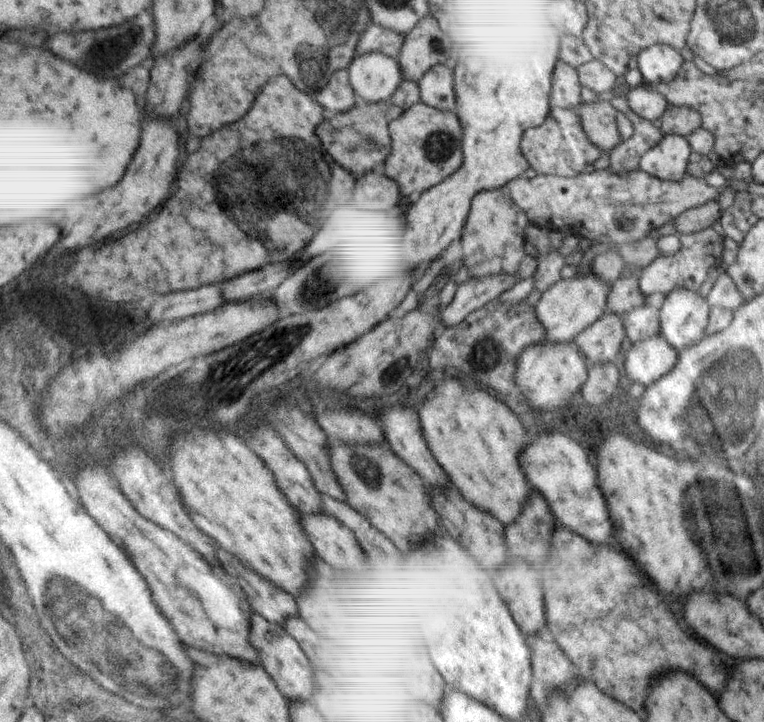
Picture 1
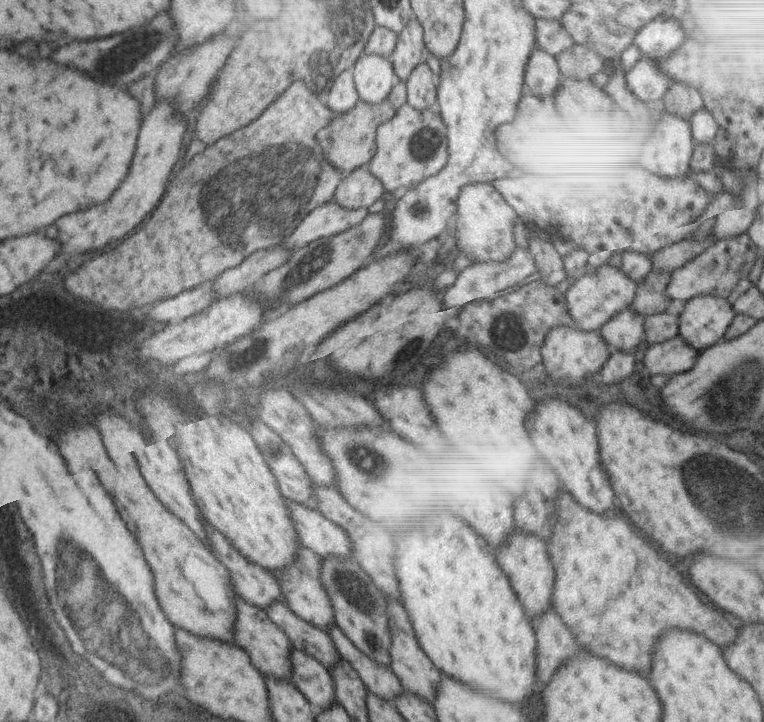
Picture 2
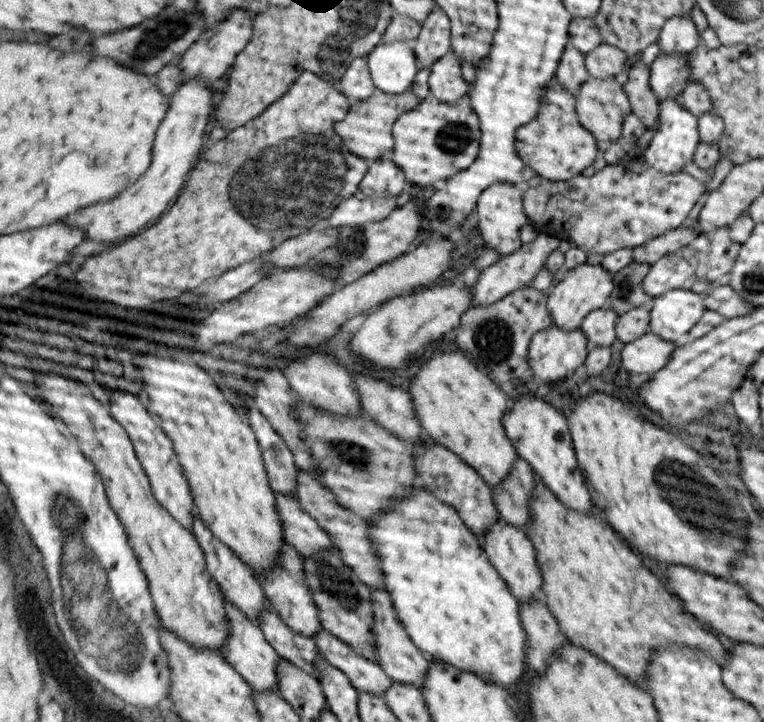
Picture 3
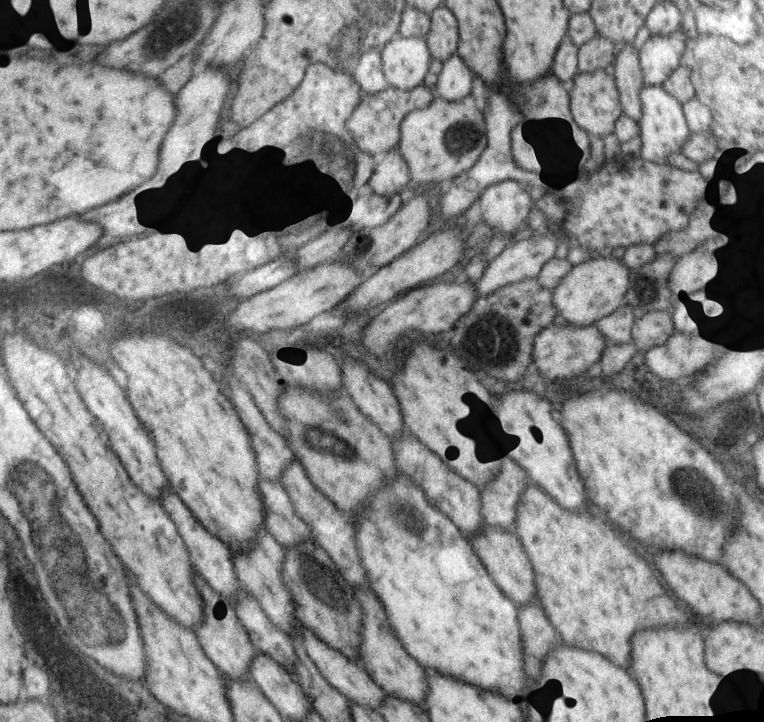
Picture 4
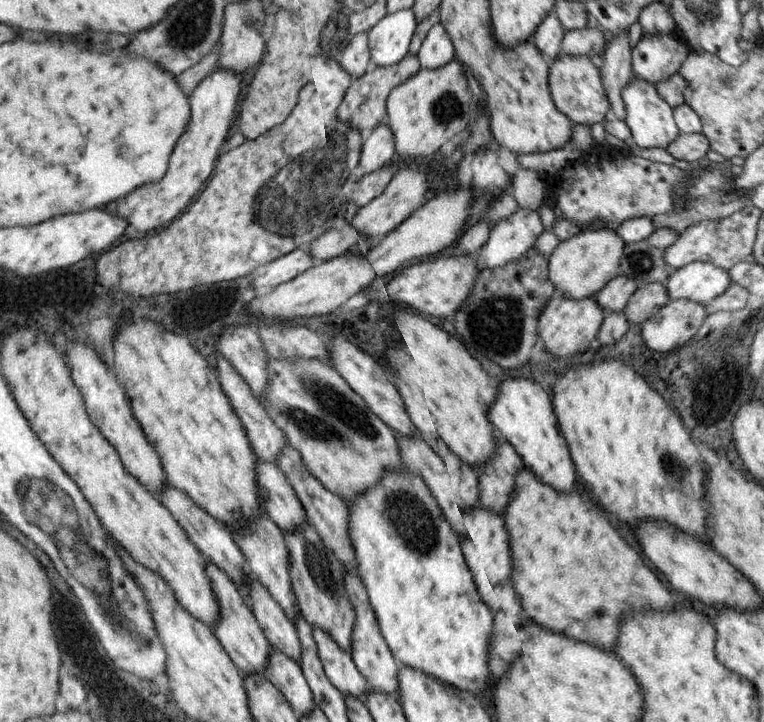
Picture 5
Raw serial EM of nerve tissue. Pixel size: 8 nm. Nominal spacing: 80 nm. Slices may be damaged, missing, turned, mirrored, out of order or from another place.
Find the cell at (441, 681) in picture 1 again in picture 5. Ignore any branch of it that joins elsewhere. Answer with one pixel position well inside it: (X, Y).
(372, 656)

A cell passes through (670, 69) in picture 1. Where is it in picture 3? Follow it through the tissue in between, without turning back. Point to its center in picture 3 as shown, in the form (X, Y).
(680, 36)

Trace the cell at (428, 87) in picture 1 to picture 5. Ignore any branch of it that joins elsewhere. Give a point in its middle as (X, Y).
(437, 50)

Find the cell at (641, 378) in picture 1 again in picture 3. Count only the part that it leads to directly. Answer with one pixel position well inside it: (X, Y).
(648, 354)

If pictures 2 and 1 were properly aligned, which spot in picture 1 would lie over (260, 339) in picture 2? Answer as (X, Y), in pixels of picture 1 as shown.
(296, 329)

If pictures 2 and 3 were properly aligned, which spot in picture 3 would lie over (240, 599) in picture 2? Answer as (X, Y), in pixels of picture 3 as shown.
(240, 621)

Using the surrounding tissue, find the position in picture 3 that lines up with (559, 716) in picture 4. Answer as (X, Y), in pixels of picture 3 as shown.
(554, 705)

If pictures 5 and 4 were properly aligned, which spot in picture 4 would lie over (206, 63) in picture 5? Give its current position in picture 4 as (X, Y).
(204, 49)

